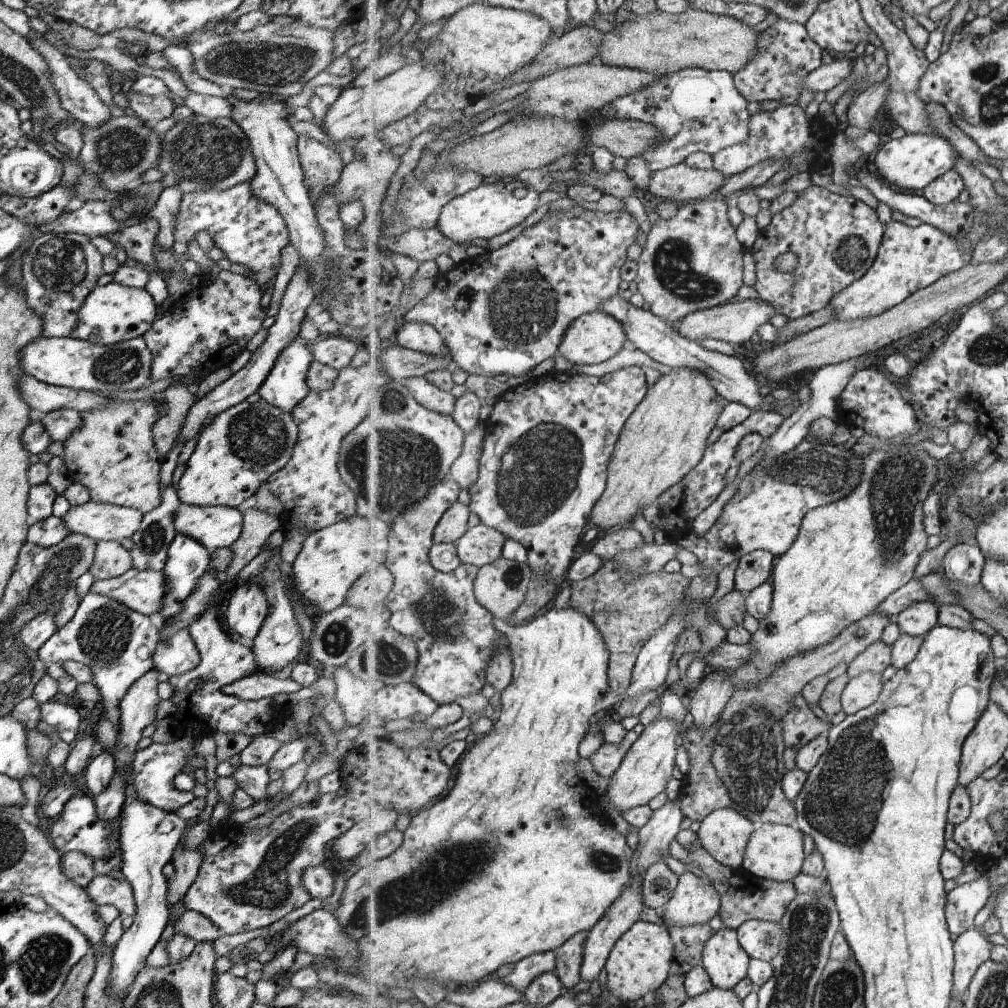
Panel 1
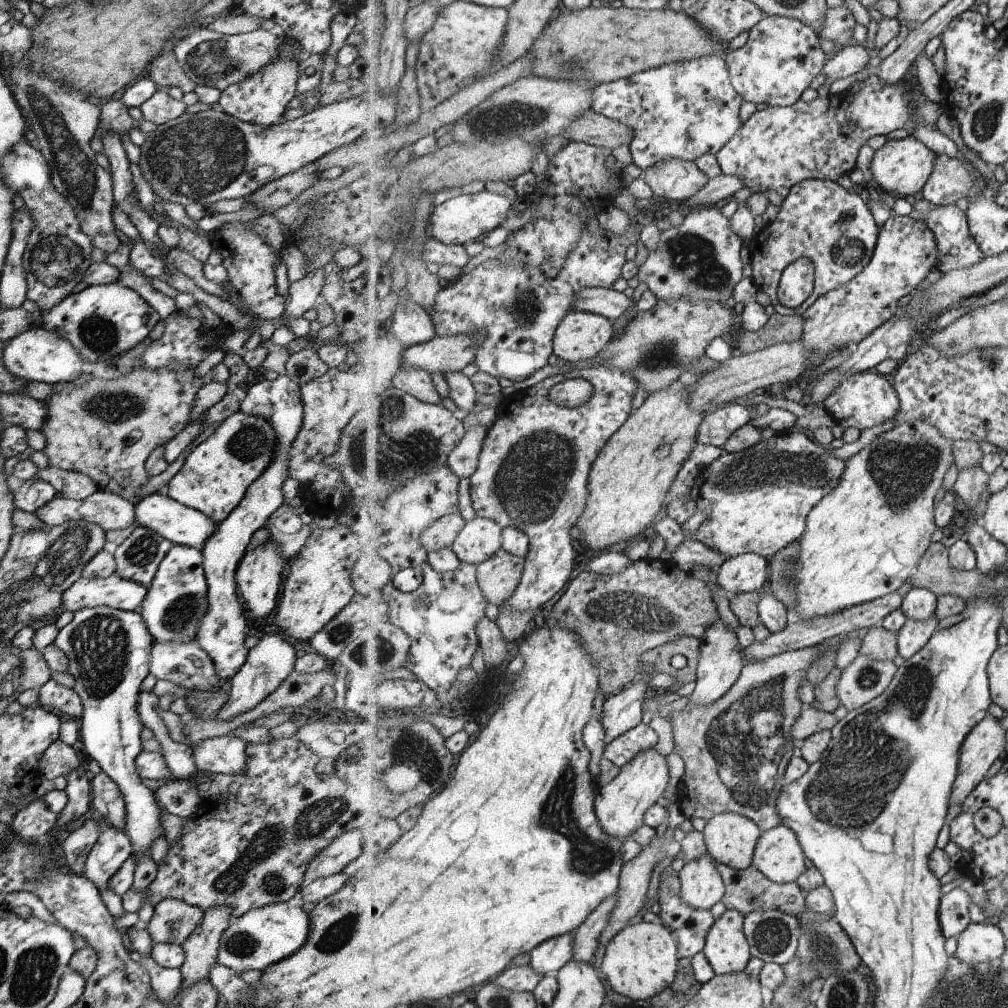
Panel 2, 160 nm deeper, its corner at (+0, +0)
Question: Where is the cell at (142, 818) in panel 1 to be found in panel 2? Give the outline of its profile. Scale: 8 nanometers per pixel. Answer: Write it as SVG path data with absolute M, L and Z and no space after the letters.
M85 607L73 613L72 620L63 626L52 642L58 646L67 657L66 672L74 678L74 691L78 694L82 704L80 716L79 744L89 758L95 760L99 768L109 777L117 788L120 788L126 804L126 827L123 832L128 836L132 850L130 855L136 864L137 855L149 849L151 841L163 831L158 821L158 809L153 800L153 792L139 782L135 772L134 758L142 749L139 739L142 722L137 712L139 685L148 675L149 653L152 638L145 628L145 623L138 611L124 611L106 607Z

